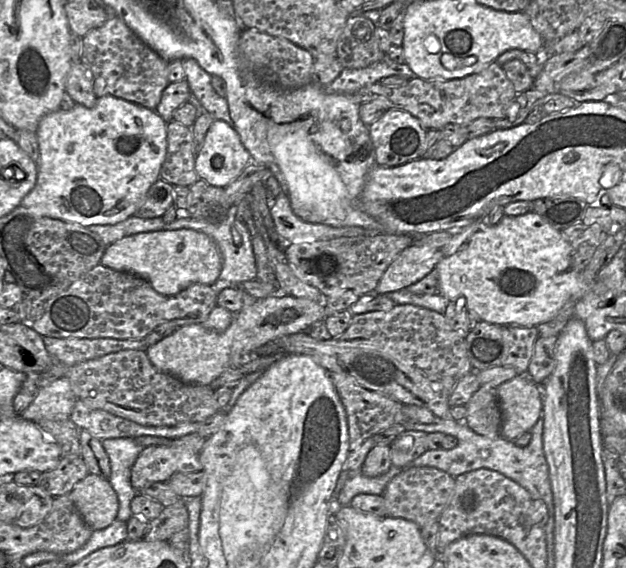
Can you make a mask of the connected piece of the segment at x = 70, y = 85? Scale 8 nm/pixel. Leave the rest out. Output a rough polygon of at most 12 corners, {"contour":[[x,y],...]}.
{"contour":[[73,62],[66,92],[76,104],[93,108],[93,76]]}

